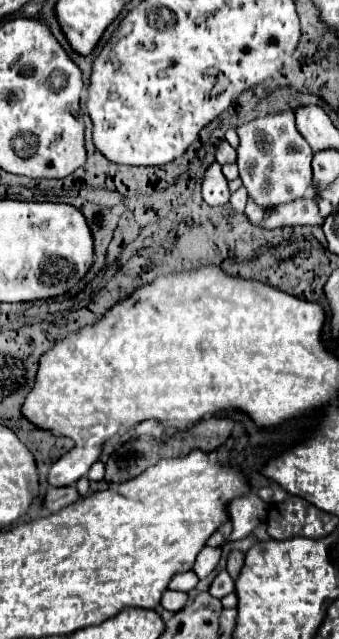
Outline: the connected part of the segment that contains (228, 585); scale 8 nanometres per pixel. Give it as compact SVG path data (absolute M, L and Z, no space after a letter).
M221 571L221 573L215 577L215 581L211 583L209 593L213 597L217 597L217 599L223 599L223 597L225 597L225 595L229 595L233 589L235 589L233 579L229 577L229 573L227 573L227 571Z

